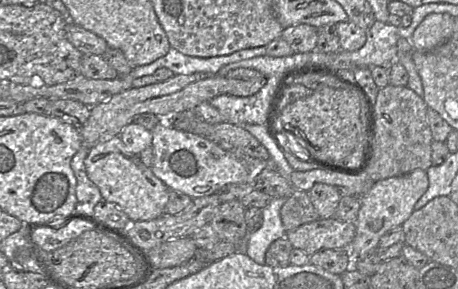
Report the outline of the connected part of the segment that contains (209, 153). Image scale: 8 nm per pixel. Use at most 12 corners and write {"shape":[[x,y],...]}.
{"shape":[[171,127],[151,131],[151,171],[195,199],[252,183],[232,153]]}

